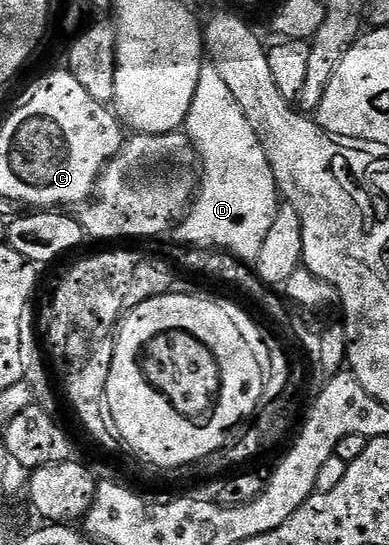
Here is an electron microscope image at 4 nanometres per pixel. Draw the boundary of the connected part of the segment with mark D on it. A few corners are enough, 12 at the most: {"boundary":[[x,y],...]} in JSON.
{"boundary":[[218,68],[183,129],[198,189],[175,241],[255,263],[270,160]]}

